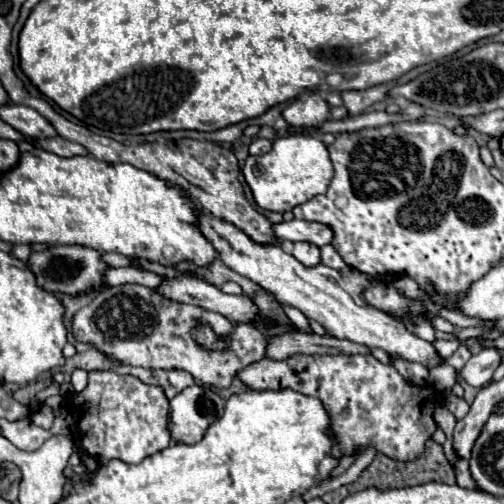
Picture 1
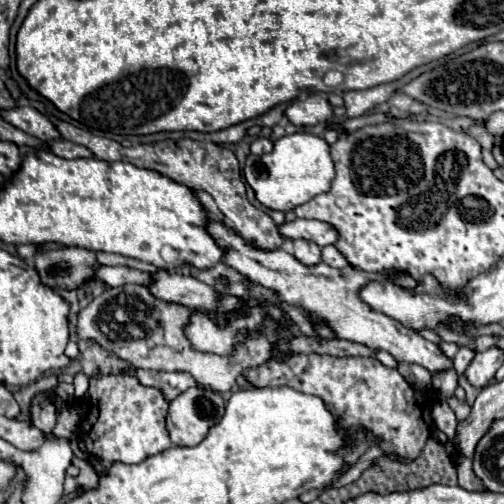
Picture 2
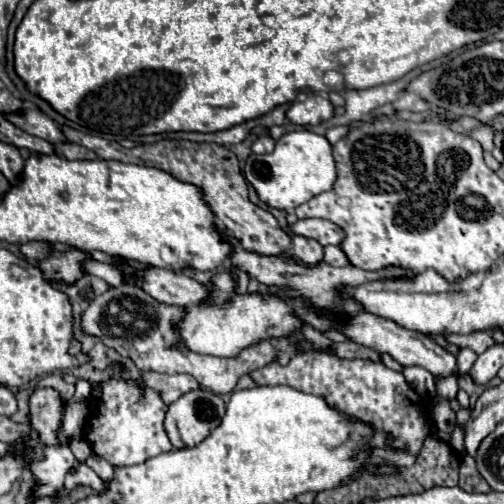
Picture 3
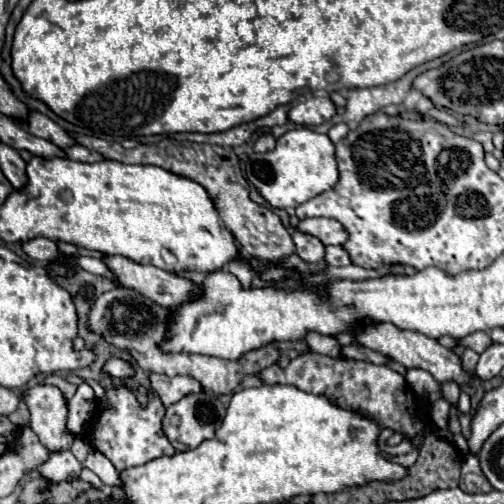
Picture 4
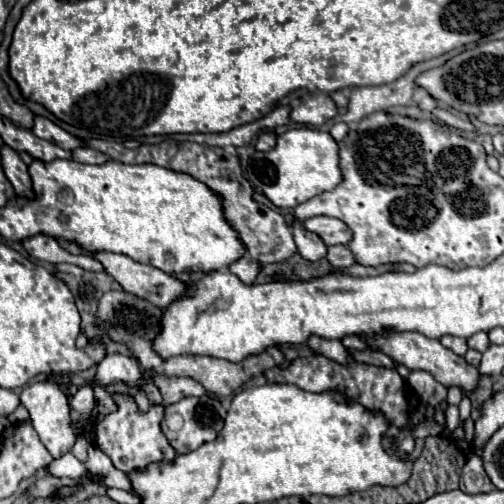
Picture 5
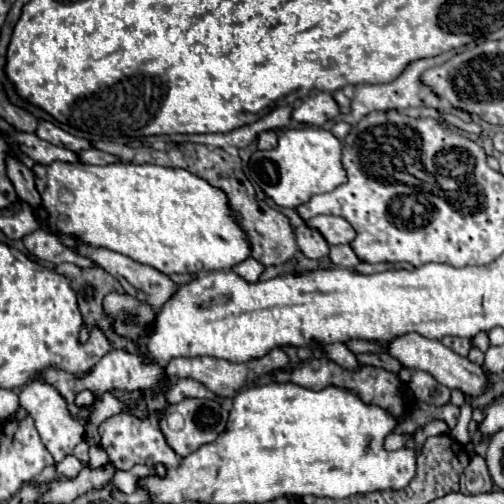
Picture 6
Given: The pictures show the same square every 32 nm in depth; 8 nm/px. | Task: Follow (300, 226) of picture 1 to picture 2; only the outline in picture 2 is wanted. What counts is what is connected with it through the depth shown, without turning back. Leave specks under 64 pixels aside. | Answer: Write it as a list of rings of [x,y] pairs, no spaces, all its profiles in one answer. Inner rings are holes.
[[[294,220],[294,222],[284,222],[282,226],[278,226],[280,236],[290,238],[290,240],[312,240],[320,246],[328,246],[334,244],[338,238],[338,232],[320,220]]]

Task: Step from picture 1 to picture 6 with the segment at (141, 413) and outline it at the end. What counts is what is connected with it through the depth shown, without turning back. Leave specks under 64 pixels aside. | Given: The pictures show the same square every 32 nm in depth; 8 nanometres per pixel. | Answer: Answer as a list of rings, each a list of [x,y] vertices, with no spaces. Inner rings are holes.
[[[120,412],[116,416],[110,416],[108,420],[104,420],[98,428],[100,434],[100,446],[106,450],[108,458],[112,460],[112,464],[118,470],[130,470],[136,464],[164,464],[164,466],[178,466],[178,456],[176,452],[172,452],[172,448],[166,444],[164,434],[160,432],[158,420],[160,420],[160,412],[152,412],[144,418],[136,418],[132,414]]]

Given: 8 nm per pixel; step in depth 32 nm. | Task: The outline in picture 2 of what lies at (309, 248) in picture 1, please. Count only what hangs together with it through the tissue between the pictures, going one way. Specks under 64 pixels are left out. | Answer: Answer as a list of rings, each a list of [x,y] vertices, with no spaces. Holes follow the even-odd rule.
[[[294,240],[294,252],[292,252],[304,266],[314,266],[320,262],[320,246],[308,240]]]

